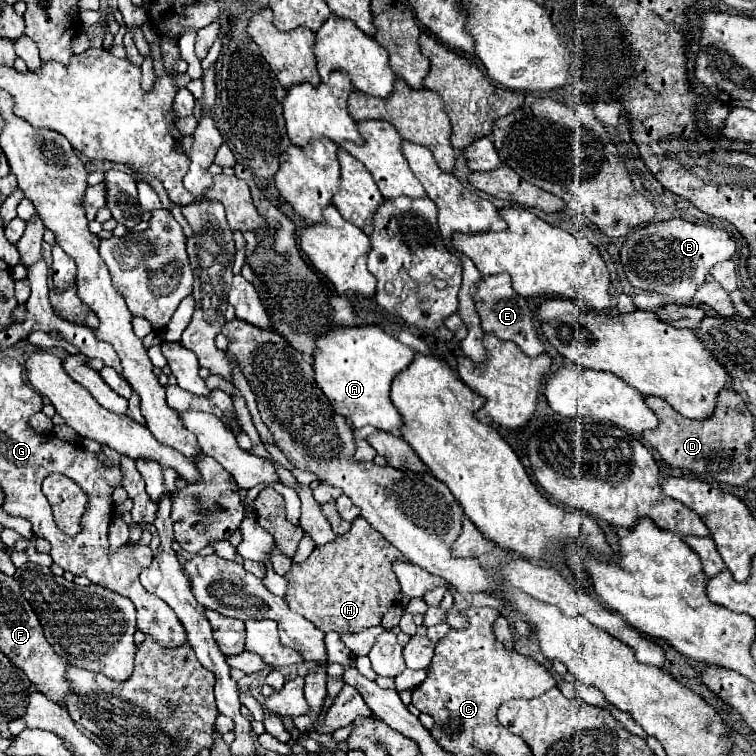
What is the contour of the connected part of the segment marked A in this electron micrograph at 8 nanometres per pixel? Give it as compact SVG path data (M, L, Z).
M339 326L331 328L317 340L317 350L313 354L313 372L317 386L333 404L335 414L345 416L353 428L371 424L377 430L393 432L401 428L403 420L389 398L391 382L395 374L411 364L411 360L413 350L377 326Z

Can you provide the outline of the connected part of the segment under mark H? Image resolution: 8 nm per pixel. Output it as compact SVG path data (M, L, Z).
M355 518L349 532L317 546L305 562L291 566L285 574L285 602L323 632L357 634L365 628L379 626L387 610L397 604L399 582L393 572L393 562L397 560L409 562L363 518Z

